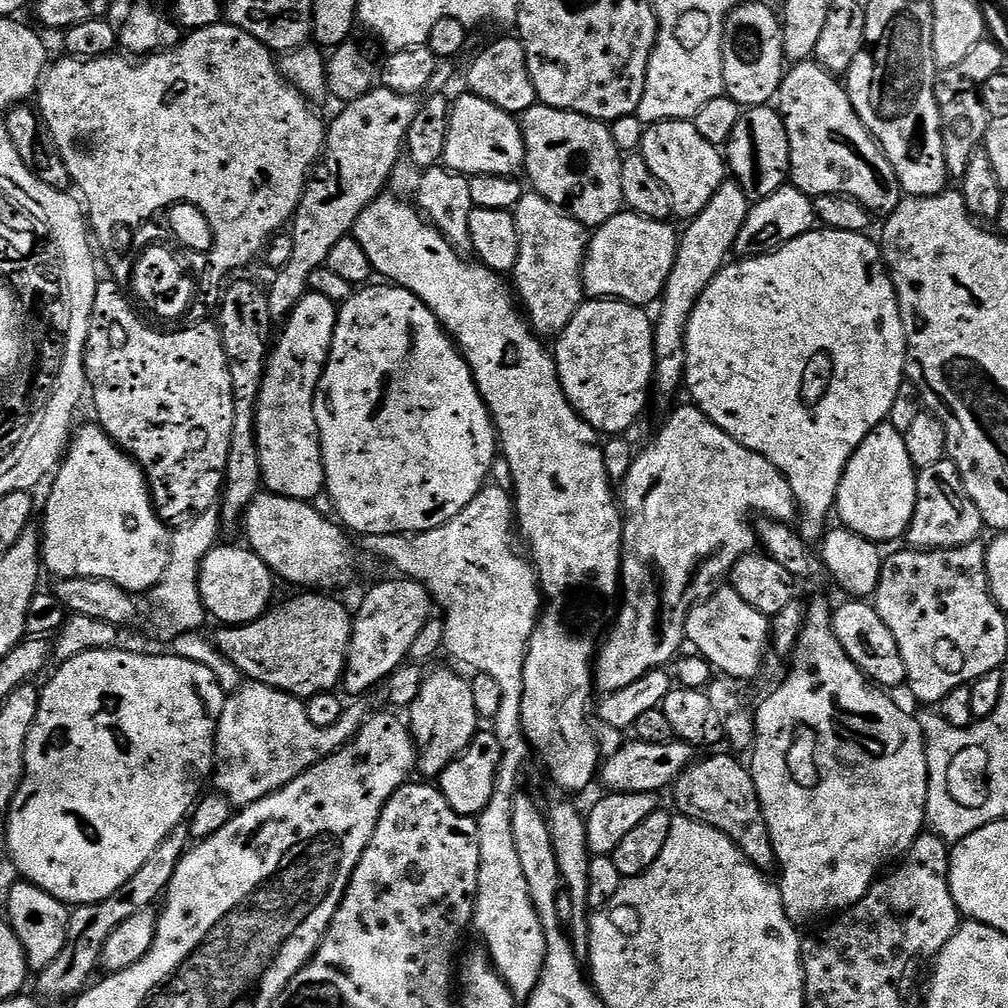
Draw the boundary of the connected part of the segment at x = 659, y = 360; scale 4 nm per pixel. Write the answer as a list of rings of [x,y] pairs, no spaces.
[[[731,178],[725,179],[724,184],[718,186],[714,198],[710,198],[706,210],[687,221],[685,228],[688,229],[679,233],[674,266],[670,270],[670,278],[666,278],[664,295],[658,301],[660,317],[655,317],[652,333],[656,359],[654,392],[664,400],[670,399],[676,391],[681,391],[686,366],[684,335],[690,314],[698,298],[702,298],[702,290],[706,290],[706,286],[710,286],[713,278],[729,263],[738,234],[742,234],[742,222],[746,222],[749,207],[750,201],[742,186]]]

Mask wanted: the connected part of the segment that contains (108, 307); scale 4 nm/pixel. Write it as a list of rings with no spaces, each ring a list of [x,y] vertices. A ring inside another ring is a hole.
[[[101,279],[96,286],[94,306],[90,314],[88,327],[88,346],[84,349],[84,375],[90,385],[90,400],[96,403],[96,416],[104,433],[124,451],[127,456],[139,464],[148,482],[152,499],[158,509],[161,521],[172,523],[172,526],[183,526],[201,516],[206,510],[217,507],[224,486],[224,467],[228,461],[230,450],[230,434],[234,426],[234,394],[230,382],[230,366],[226,362],[226,350],[222,346],[222,334],[215,323],[197,322],[192,327],[182,330],[157,330],[155,327],[143,324],[139,320],[137,309],[133,308],[123,287],[120,288],[112,280]]]

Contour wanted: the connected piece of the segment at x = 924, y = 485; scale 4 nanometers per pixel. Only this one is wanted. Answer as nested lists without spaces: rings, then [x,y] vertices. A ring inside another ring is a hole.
[[[944,459],[934,466],[919,469],[916,477],[916,505],[914,518],[906,533],[906,540],[913,548],[957,548],[963,544],[974,544],[981,539],[980,531],[986,525],[978,506],[966,494],[966,486],[954,461]]]

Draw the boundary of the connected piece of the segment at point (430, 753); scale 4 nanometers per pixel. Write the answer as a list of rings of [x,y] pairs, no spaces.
[[[436,668],[425,675],[418,696],[410,706],[412,742],[418,753],[418,772],[424,778],[439,778],[464,747],[476,737],[482,721],[474,710],[471,683],[448,668]]]

